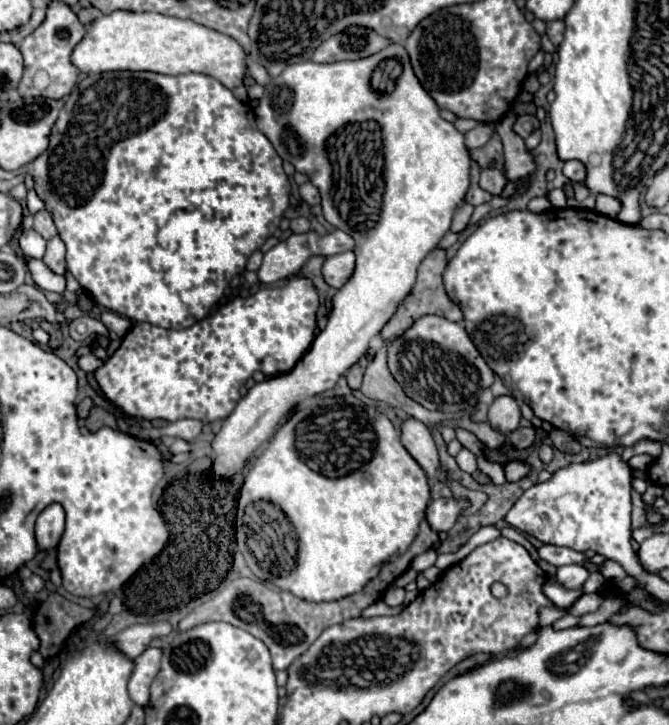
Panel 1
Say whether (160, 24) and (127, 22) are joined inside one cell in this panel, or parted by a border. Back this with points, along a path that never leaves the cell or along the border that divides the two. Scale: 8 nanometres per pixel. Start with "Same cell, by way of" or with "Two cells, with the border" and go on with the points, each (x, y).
Same cell, by way of (144, 21)

